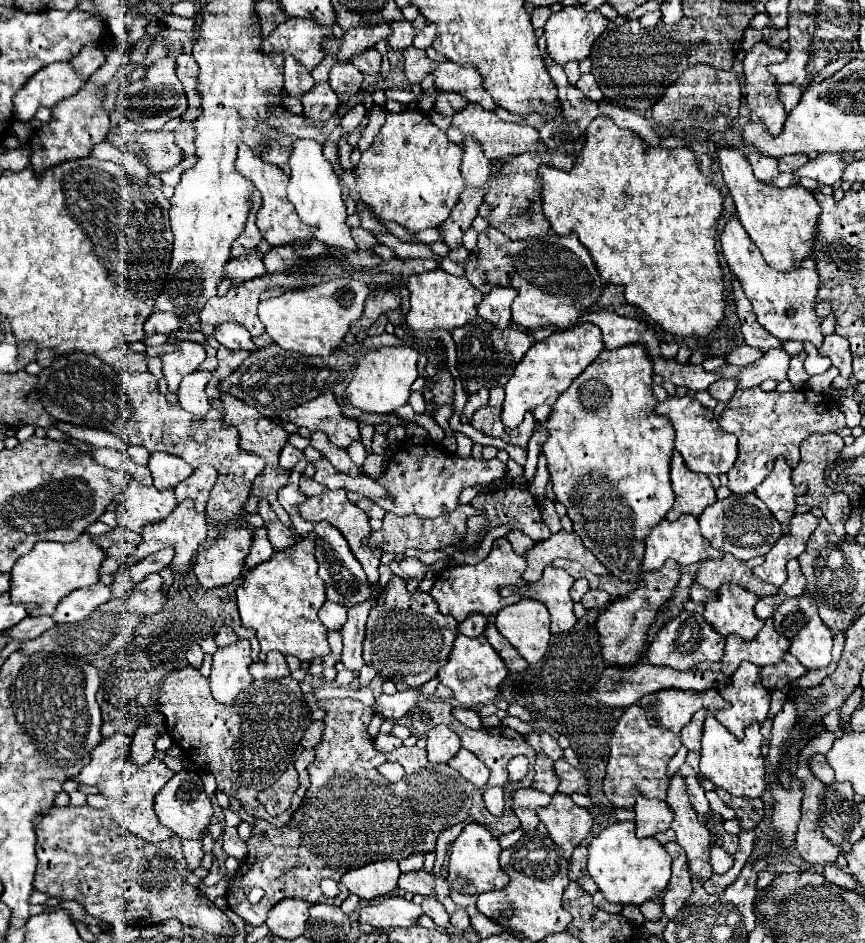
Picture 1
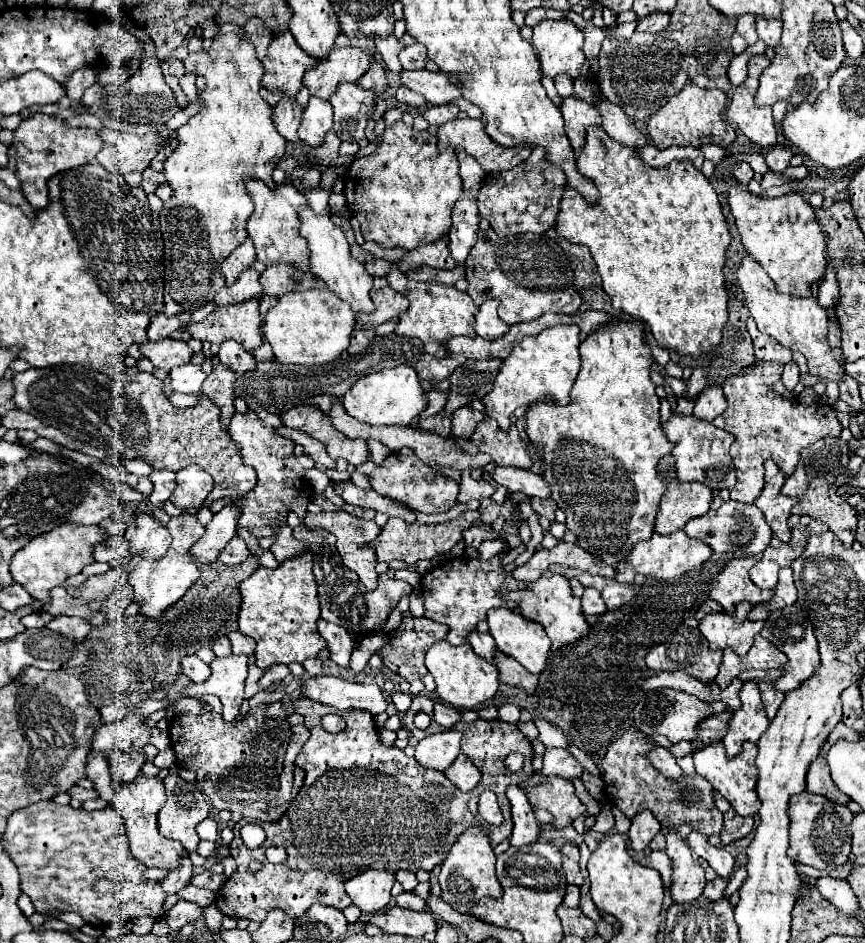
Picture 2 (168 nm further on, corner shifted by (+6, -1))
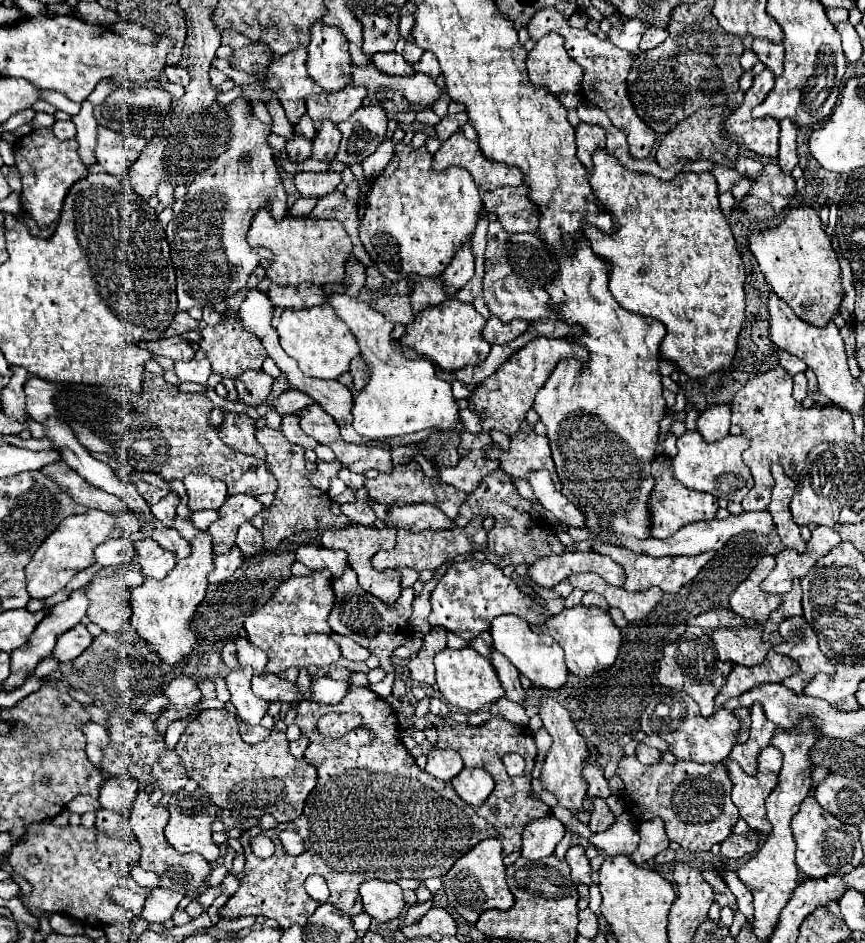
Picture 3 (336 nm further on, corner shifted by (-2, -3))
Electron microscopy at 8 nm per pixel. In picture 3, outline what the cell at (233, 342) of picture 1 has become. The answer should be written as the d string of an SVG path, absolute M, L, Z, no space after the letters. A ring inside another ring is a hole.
M245 371L235 379L239 401L253 407L267 401L271 393L271 385L273 385L273 379L265 371Z

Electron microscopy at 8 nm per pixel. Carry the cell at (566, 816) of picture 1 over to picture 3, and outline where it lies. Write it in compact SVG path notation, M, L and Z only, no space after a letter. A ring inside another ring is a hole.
M551 697L541 699L539 717L543 719L543 729L553 737L549 753L547 753L547 757L543 761L541 781L543 781L545 789L555 793L559 805L563 805L563 807L567 807L567 809L571 809L575 813L577 809L581 809L583 797L587 795L587 781L583 777L583 767L587 765L587 757L589 757L587 743L579 735L575 723L571 721L569 711L565 707L561 707L557 701L553 701Z

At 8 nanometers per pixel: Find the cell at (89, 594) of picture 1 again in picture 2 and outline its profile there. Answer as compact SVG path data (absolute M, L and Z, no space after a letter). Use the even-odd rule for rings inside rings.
M55 615L53 621L47 623L47 629L63 633L75 641L81 641L87 637L87 633L91 631L91 625L85 619L79 617L69 617L69 615Z

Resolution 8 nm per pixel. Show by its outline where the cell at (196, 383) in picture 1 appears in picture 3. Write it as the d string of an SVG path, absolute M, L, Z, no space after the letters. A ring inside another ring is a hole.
M191 359L191 361L175 361L175 373L181 381L191 381L191 383L201 383L205 385L209 375L211 375L211 365L207 359Z

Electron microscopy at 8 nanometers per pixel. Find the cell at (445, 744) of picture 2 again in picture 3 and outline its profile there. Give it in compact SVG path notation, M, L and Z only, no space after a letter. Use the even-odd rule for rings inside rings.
M431 749L427 757L429 761L427 761L425 771L433 775L435 779L449 783L463 769L463 759L459 759L457 751L453 749Z

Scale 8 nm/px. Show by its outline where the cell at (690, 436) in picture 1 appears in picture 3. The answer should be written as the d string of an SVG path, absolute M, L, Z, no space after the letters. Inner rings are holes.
M687 431L683 437L677 439L677 457L673 459L675 477L693 491L711 493L717 499L723 501L735 501L741 503L743 497L753 487L753 477L749 473L749 467L743 463L741 453L749 447L749 441L743 435L727 435L725 439L717 443L707 443L697 431Z

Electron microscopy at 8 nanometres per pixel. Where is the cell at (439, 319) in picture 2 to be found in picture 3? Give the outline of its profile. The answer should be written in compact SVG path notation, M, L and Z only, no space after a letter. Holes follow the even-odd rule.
M453 297L453 299L445 299L439 307L425 309L415 323L407 325L401 343L417 351L419 355L431 359L439 369L453 373L469 365L479 365L483 363L483 359L487 359L491 345L481 337L483 325L485 319L475 311L473 305L461 303Z

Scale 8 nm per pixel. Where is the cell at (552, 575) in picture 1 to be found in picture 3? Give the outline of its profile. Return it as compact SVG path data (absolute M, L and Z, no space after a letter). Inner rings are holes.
M577 605L573 609L563 609L561 615L551 617L547 623L535 625L533 631L551 635L563 647L567 669L577 677L591 677L597 671L611 667L615 663L615 659L619 655L619 647L623 643L621 631L615 627L609 611L587 609L583 605Z

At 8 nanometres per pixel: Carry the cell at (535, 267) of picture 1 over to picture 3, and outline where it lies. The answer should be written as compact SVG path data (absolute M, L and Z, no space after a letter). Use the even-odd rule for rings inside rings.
M499 221L489 223L487 231L487 251L485 251L485 279L483 279L483 299L491 315L499 317L503 323L513 319L537 321L545 317L549 309L549 295L543 283L557 273L557 261L551 257L545 243L531 233L511 235L503 231Z

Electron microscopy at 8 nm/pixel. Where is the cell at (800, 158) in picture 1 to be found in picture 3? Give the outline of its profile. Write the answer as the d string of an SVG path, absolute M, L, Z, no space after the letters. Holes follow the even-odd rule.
M783 119L779 125L781 125L781 133L779 133L779 155L777 155L777 163L779 163L779 167L783 169L785 175L791 175L791 171L797 165L797 153L795 153L795 147L797 147L795 145L797 127L789 119Z

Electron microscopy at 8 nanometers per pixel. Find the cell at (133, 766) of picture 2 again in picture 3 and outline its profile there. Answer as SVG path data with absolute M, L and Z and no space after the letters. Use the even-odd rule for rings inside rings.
M107 779L101 795L99 795L99 803L103 809L115 811L115 813L129 813L133 807L133 801L137 797L139 791L139 783L133 779Z

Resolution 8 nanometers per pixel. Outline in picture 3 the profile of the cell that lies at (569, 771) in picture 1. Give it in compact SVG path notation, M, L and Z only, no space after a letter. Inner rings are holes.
M593 799L593 811L591 811L591 821L589 821L589 829L593 833L601 833L605 829L609 829L615 823L615 815L609 809L605 799Z

